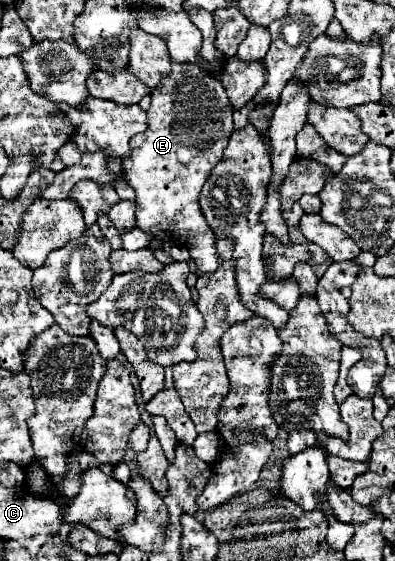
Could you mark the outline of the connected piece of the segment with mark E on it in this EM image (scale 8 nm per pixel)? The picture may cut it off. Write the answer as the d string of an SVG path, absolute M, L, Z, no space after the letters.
M172 62L172 74L160 82L160 86L152 92L152 104L148 110L148 130L134 136L130 146L130 154L122 160L124 180L136 192L136 226L140 230L152 232L152 236L160 242L182 240L192 260L196 262L196 276L216 272L218 254L212 238L212 230L204 222L204 214L200 214L198 196L204 182L210 176L210 170L220 162L224 148L228 146L232 134L232 106L228 106L228 96L224 94L224 86L220 86L218 78L204 74L198 66L180 66Z

